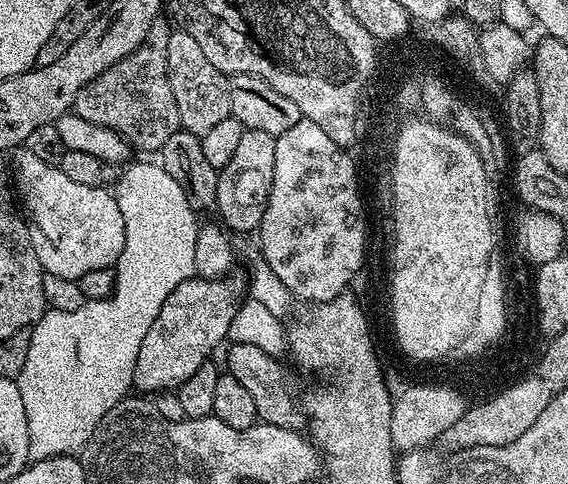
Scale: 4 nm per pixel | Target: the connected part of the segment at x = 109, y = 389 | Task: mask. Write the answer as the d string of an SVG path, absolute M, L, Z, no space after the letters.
M157 161L138 162L135 166L129 166L127 165L125 167L127 170L123 172L122 179L118 182L118 190L116 189L118 207L124 216L126 243L116 263L113 294L109 298L105 298L99 302L83 301L82 306L76 308L76 312L60 312L59 310L47 309L40 321L34 323L30 330L28 360L24 360L24 372L20 372L20 376L16 381L20 388L20 396L24 400L24 412L28 416L28 452L30 453L31 459L36 462L42 462L45 458L61 458L63 456L77 455L82 447L86 445L87 440L92 436L92 432L96 428L99 420L117 402L122 401L123 398L131 393L132 387L134 386L134 365L136 364L136 356L140 352L140 344L144 340L144 332L148 332L148 328L152 328L152 320L156 320L160 308L164 308L164 300L168 300L168 296L172 296L172 288L176 288L180 283L188 280L195 273L196 236L198 235L200 219L198 219L199 215L196 211L190 207L186 190Z

